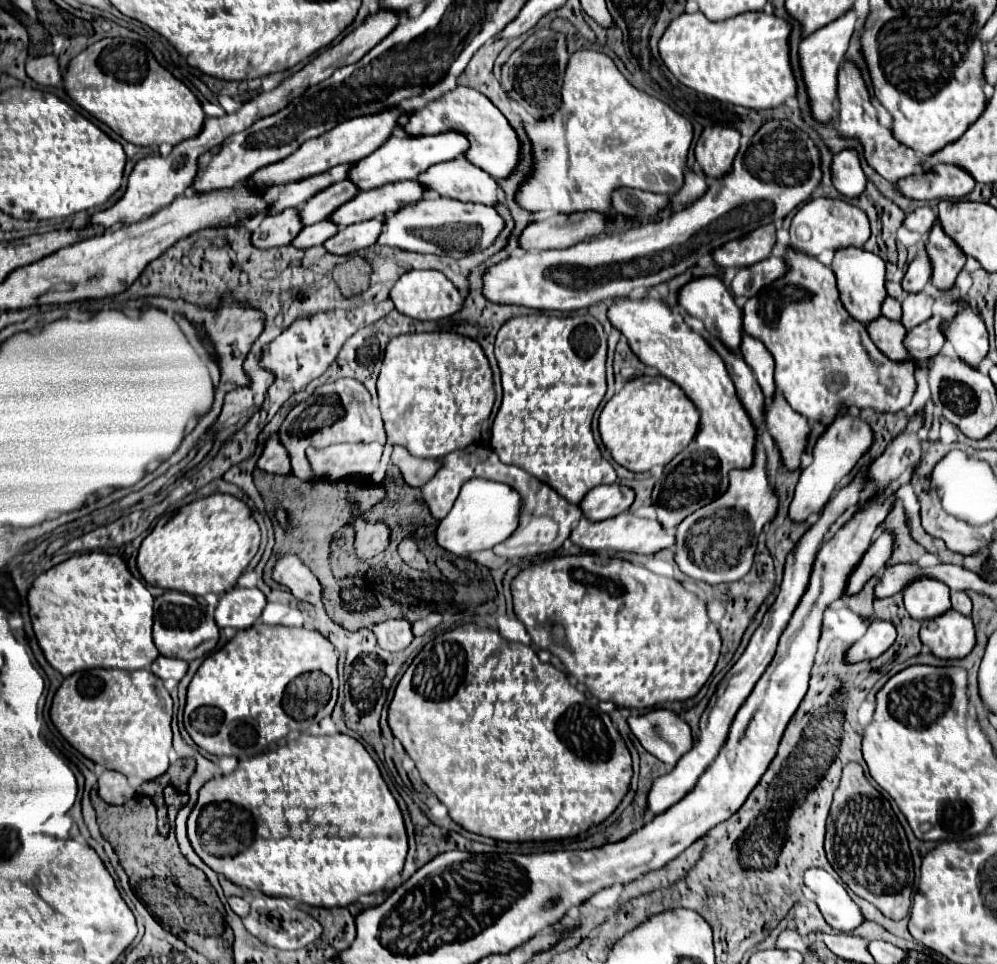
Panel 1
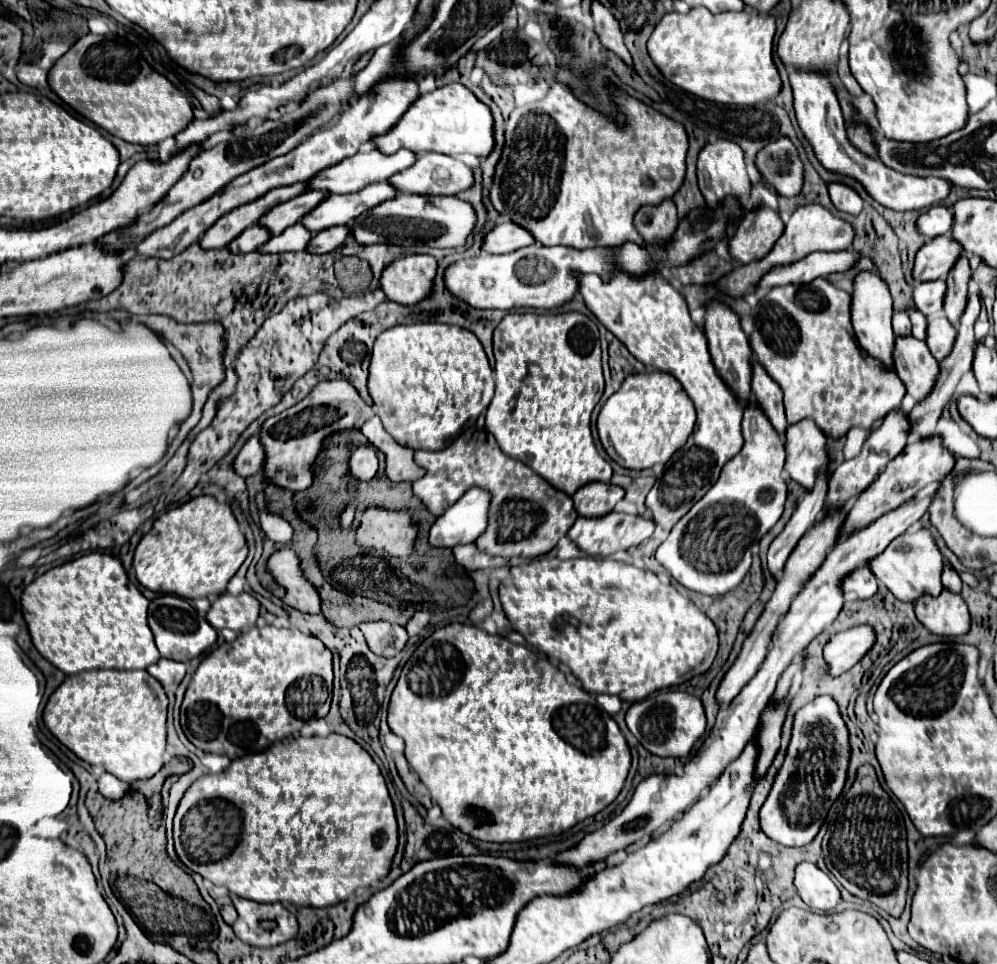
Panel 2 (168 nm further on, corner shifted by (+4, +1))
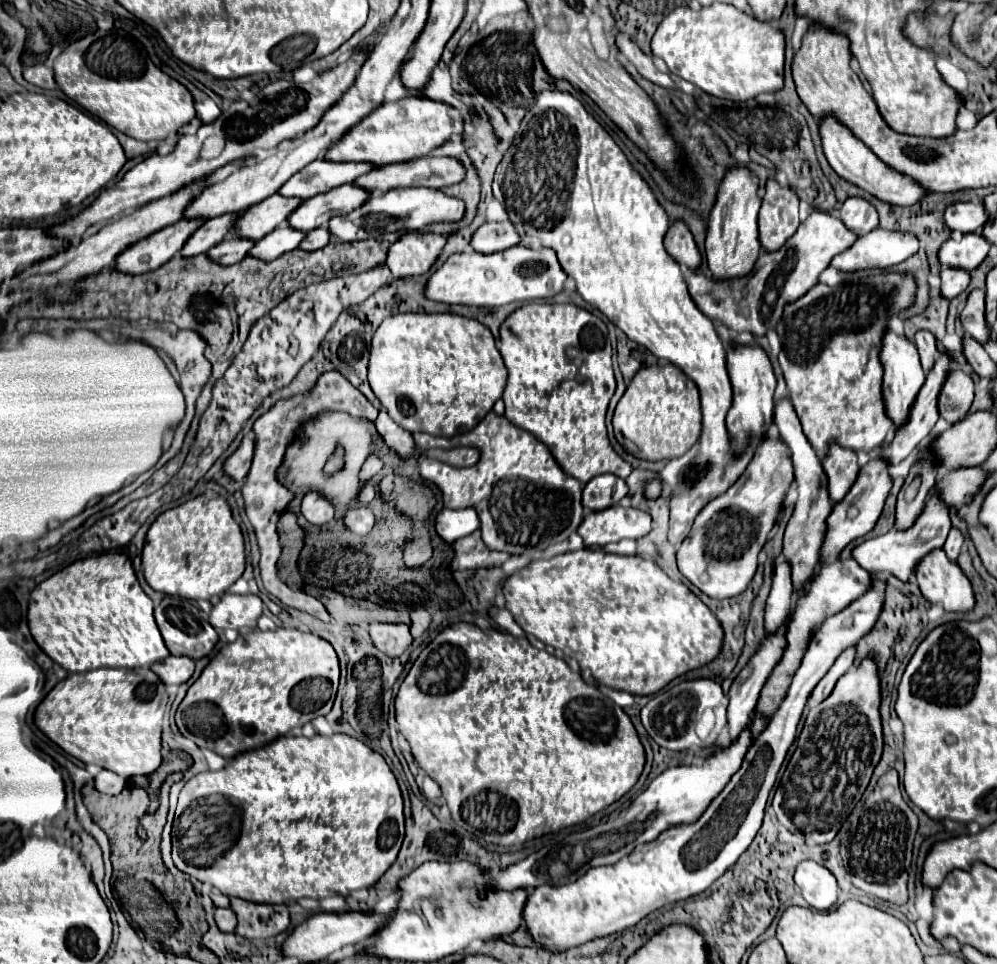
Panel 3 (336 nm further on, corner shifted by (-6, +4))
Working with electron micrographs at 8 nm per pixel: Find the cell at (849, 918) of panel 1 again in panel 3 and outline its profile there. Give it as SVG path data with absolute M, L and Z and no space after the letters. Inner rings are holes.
M805 860L795 870L795 884L801 888L801 896L815 910L829 910L839 896L835 876L813 860Z

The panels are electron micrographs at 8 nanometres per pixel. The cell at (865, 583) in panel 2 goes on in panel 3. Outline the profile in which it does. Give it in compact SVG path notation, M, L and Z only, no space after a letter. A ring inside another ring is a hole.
M829 557L823 566L816 569L815 576L813 576L811 584L809 584L805 596L799 598L795 602L795 606L793 606L791 622L789 622L787 632L785 632L787 646L783 650L783 656L777 662L777 666L773 668L771 676L767 678L767 682L765 682L765 686L761 690L761 696L759 696L759 702L757 702L757 708L755 708L755 718L753 718L753 724L751 724L751 730L753 730L751 740L757 738L767 728L767 724L775 716L775 710L779 710L779 704L787 696L787 690L791 686L791 678L795 676L795 670L799 668L799 662L803 660L803 654L807 652L807 642L811 642L815 630L829 616L839 614L845 606L849 606L849 602L853 602L855 598L863 596L869 590L869 586L871 586L871 574L867 570L863 570L853 558L840 560L835 557ZM771 704L777 704L777 708L773 708Z

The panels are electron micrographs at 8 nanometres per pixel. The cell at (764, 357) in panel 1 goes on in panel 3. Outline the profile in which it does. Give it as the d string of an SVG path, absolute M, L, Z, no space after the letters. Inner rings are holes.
M783 400L775 406L775 424L785 440L785 444L789 446L791 452L791 462L793 462L793 470L795 470L795 482L797 482L797 502L795 502L795 510L793 516L787 522L785 528L785 538L783 538L783 556L787 560L787 564L791 566L791 580L793 580L793 588L795 590L803 590L807 586L807 582L813 578L815 568L819 566L821 560L821 546L827 534L827 516L833 510L833 504L829 500L827 494L827 476L823 474L823 464L821 458L815 454L813 446L807 442L799 418L795 414L795 408L791 406L789 400Z

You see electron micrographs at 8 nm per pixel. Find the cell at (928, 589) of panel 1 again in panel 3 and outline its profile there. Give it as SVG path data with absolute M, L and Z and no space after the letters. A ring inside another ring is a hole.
M935 492L935 496L931 496L927 500L927 506L923 510L923 514L917 518L915 526L899 532L895 528L891 528L887 534L865 540L863 544L855 546L851 556L857 560L859 566L863 566L867 572L889 572L893 576L897 576L899 580L907 582L913 578L915 566L917 562L929 554L933 548L941 548L947 540L947 534L951 530L951 520L949 520L949 506L941 500L941 496Z

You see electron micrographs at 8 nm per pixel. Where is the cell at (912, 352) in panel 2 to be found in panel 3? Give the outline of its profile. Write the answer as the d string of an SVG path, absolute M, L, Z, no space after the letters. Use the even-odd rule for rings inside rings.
M953 370L939 394L939 414L951 426L957 424L973 404L973 380L963 370Z

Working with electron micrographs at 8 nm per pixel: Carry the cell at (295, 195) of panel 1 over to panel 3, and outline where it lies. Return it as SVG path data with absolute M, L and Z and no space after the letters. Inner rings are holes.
M223 214L223 216L203 222L203 226L199 226L199 230L195 230L191 234L191 238L185 242L181 256L191 258L195 254L203 254L203 252L211 250L231 232L235 220L237 220L237 214Z

